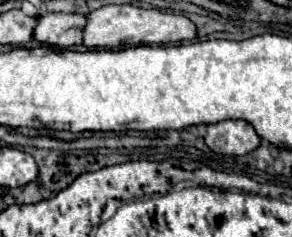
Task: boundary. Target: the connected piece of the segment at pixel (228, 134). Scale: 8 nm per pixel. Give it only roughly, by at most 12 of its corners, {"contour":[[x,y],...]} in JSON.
{"contour":[[248,121],[208,125],[206,145],[222,155],[248,155],[260,137]]}

